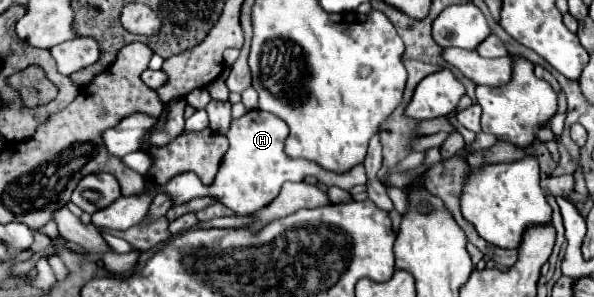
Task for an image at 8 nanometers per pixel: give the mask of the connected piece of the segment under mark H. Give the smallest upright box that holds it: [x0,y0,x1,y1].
[153,110,367,214]

